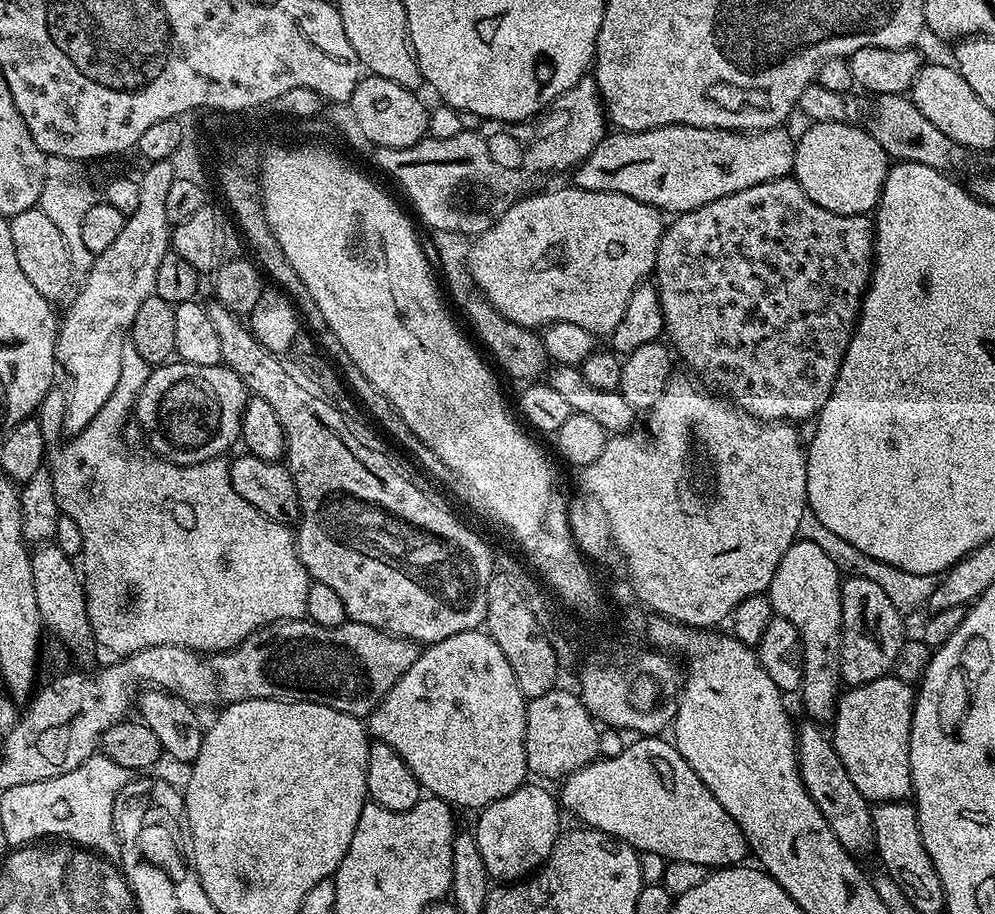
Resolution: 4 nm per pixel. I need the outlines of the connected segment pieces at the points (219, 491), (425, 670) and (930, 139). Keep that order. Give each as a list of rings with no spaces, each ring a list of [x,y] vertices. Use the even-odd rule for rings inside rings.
[[[131,346],[125,347],[122,354],[122,374],[118,378],[118,386],[114,386],[114,394],[106,398],[106,406],[94,414],[94,418],[81,432],[75,433],[65,448],[60,448],[50,456],[50,471],[54,498],[58,502],[61,513],[74,518],[78,530],[82,530],[84,551],[82,553],[82,581],[86,610],[92,623],[92,633],[96,636],[96,643],[101,649],[109,648],[117,652],[117,657],[123,658],[133,652],[141,652],[154,646],[178,646],[189,648],[195,652],[225,652],[228,648],[237,648],[249,634],[256,632],[262,626],[273,624],[279,620],[303,620],[308,615],[306,598],[310,595],[313,579],[309,576],[306,566],[302,566],[302,558],[296,549],[296,537],[293,529],[286,524],[279,524],[276,520],[266,518],[246,498],[234,490],[230,482],[229,461],[224,458],[198,462],[197,464],[172,464],[162,460],[155,454],[139,456],[136,452],[124,449],[124,427],[130,424],[130,413],[135,409],[136,396],[146,382],[150,366]]]
[[[484,630],[454,634],[450,638],[442,638],[442,642],[427,645],[414,662],[414,666],[410,666],[410,670],[406,670],[406,674],[398,678],[396,685],[388,691],[371,716],[367,717],[366,727],[372,740],[381,740],[386,742],[386,746],[394,746],[394,750],[398,750],[402,762],[410,766],[414,778],[418,778],[420,787],[425,793],[431,794],[437,800],[444,800],[456,810],[460,808],[479,810],[487,804],[498,802],[498,798],[506,798],[506,794],[514,794],[514,790],[521,788],[529,775],[524,745],[526,701],[522,690],[518,690],[518,682],[514,678],[514,670],[510,670],[510,662],[506,662],[506,654],[498,650],[498,642],[494,642],[494,638],[490,638]]]
[[[877,95],[875,100],[876,105],[870,108],[872,121],[867,121],[866,128],[880,143],[884,153],[893,161],[909,160],[915,164],[930,166],[934,170],[949,174],[964,172],[967,168],[975,166],[976,160],[978,160],[977,153],[954,142],[954,138],[946,138],[946,134],[942,134],[942,130],[938,130],[938,126],[934,126],[934,122],[930,122],[930,118],[926,118],[926,114],[922,114],[919,106],[912,103],[907,95]]]

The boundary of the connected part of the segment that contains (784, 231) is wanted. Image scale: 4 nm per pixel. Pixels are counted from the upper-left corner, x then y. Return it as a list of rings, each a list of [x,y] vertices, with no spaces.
[[[791,175],[783,176],[780,180],[767,180],[758,186],[750,186],[750,190],[742,190],[738,194],[718,198],[718,202],[710,202],[698,210],[679,213],[673,220],[676,221],[673,224],[671,221],[660,235],[654,283],[660,291],[664,331],[675,355],[679,359],[681,356],[693,368],[691,371],[697,377],[701,376],[699,377],[701,381],[709,380],[704,382],[713,389],[721,388],[716,390],[723,393],[737,408],[741,408],[743,412],[754,418],[765,422],[801,422],[800,420],[811,421],[819,416],[822,406],[826,406],[826,398],[830,398],[834,390],[838,370],[850,346],[852,331],[856,328],[864,294],[868,291],[868,281],[872,278],[873,221],[867,215],[839,216],[830,210],[822,210],[822,206],[818,206],[818,202],[809,198],[806,190],[802,190],[802,186]]]

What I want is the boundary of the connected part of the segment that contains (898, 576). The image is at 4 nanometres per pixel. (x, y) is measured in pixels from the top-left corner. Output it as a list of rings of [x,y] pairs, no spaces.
[[[806,514],[802,518],[799,539],[809,540],[814,542],[814,546],[821,547],[830,557],[830,562],[834,562],[834,566],[845,577],[868,578],[870,582],[877,584],[886,593],[886,598],[894,602],[894,606],[901,614],[916,612],[920,607],[923,609],[940,581],[939,575],[910,574],[910,570],[898,570],[898,566],[890,566],[886,562],[878,562],[878,558],[870,558],[870,554],[862,554],[862,550],[857,550],[856,547],[850,546],[850,542],[838,538],[838,534],[826,530],[826,526],[822,526],[822,522],[818,522],[818,518],[814,518],[811,514]]]

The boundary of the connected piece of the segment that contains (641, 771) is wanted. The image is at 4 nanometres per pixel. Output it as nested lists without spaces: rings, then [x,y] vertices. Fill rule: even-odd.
[[[636,738],[618,754],[618,758],[605,760],[597,758],[563,781],[564,789],[558,792],[563,807],[581,816],[583,823],[596,828],[608,836],[616,836],[643,852],[653,852],[663,856],[668,862],[681,860],[694,862],[709,870],[730,868],[745,863],[749,859],[748,839],[742,834],[738,822],[714,798],[714,794],[694,774],[694,770],[682,758],[671,739]]]

